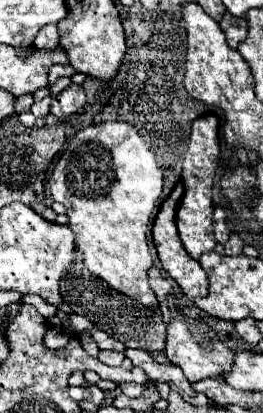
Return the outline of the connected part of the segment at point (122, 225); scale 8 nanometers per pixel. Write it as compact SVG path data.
M115 121L79 131L57 159L49 179L49 191L55 201L67 207L69 227L75 233L75 247L83 255L87 269L111 289L117 289L117 293L123 293L125 297L131 297L149 309L159 309L157 297L149 287L149 269L153 267L153 259L147 245L147 233L153 227L153 209L163 193L163 171L137 129Z

